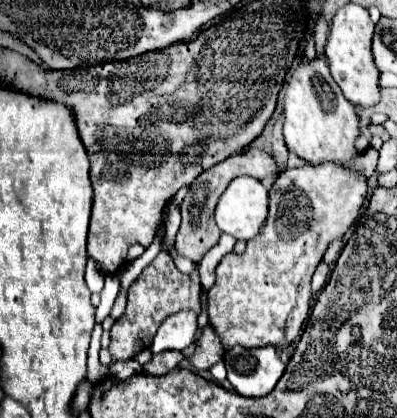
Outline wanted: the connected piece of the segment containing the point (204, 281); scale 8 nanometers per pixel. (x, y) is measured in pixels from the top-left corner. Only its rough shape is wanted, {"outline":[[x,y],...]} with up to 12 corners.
{"outline":[[223,235],[201,259],[199,277],[203,291],[215,283],[215,267],[235,243]]}

